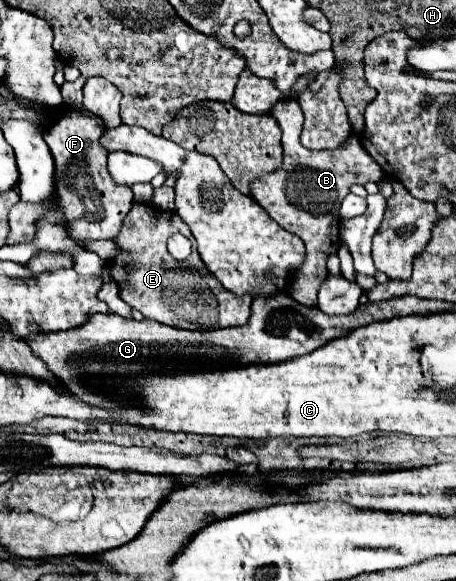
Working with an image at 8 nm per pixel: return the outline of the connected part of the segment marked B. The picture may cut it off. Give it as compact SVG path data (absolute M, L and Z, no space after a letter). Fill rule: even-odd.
M284 99L270 109L282 129L282 167L270 175L258 177L250 185L250 195L272 215L280 227L298 235L306 247L306 259L298 271L294 271L294 291L292 299L304 303L306 307L316 307L316 293L328 275L326 259L338 249L338 231L332 231L332 219L338 221L338 207L348 195L350 185L366 185L379 182L384 173L381 167L366 153L356 135L348 137L346 143L334 151L310 151L300 143L300 129L304 123L302 109L298 101ZM376 175L376 177L374 177Z

